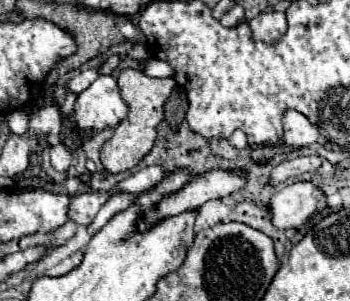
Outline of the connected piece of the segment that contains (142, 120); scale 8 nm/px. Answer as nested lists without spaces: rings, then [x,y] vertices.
[[[122,69],[122,73],[118,75],[118,87],[130,111],[128,117],[116,127],[114,137],[106,141],[100,151],[100,159],[106,173],[130,171],[150,153],[150,149],[156,143],[156,127],[160,121],[164,121],[164,105],[176,87],[176,81],[172,77],[154,79],[144,75],[140,69]]]

